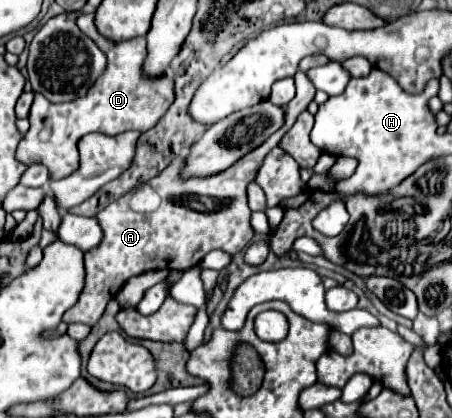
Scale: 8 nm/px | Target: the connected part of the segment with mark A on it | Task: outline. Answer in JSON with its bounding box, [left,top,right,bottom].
[62,71,316,327]

